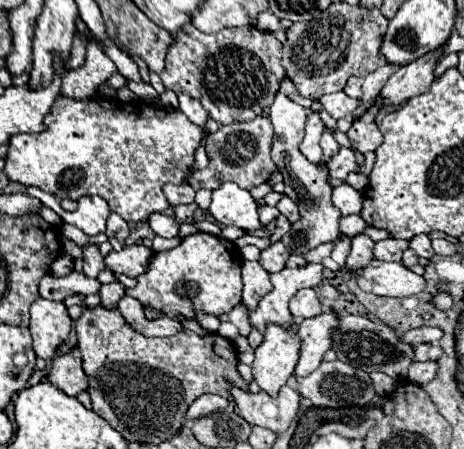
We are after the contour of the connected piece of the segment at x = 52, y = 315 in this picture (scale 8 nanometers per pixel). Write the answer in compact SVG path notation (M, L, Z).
M38 298L30 306L30 332L34 338L34 352L50 360L56 354L56 348L68 338L72 330L72 320L64 302L54 302Z

